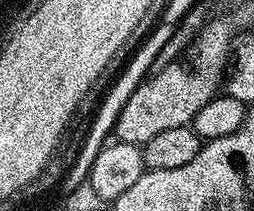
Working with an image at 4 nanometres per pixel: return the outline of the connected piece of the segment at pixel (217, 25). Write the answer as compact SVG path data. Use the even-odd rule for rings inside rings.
M213 18L205 25L201 33L197 35L196 40L191 45L191 56L193 52L193 72L181 68L180 63L169 64L166 68L154 71L152 75L146 78L139 87L131 94L131 98L127 100L127 104L123 106L122 112L118 116L118 122L115 129L115 136L122 144L135 144L143 146L147 142L151 142L151 138L155 138L155 134L159 134L159 130L171 130L175 126L183 126L184 124L192 125L195 114L199 114L199 110L203 106L207 106L207 102L218 95L220 86L223 84L223 76L221 80L221 71L226 71L227 65L231 60L231 49L235 44L235 35L233 36L233 28L225 21L225 18Z

